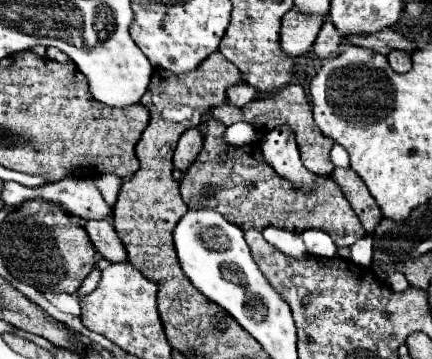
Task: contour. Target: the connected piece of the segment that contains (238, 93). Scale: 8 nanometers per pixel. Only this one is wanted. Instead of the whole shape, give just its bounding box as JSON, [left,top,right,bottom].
[225,84,257,106]

